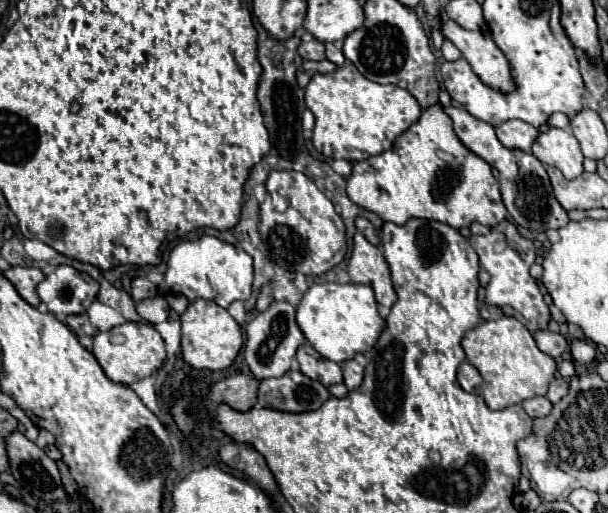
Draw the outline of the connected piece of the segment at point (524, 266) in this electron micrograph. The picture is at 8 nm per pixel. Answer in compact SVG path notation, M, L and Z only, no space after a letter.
M514 228L514 248L506 242L506 236L500 234L498 230L492 230L488 236L474 236L472 234L470 244L480 258L480 266L484 266L490 274L490 282L486 286L486 304L514 310L514 314L526 322L526 328L530 332L538 332L538 330L548 328L550 310L542 300L542 292L540 292L536 280L528 272L536 260L534 244L526 238L522 242L522 238L516 234L516 228Z

